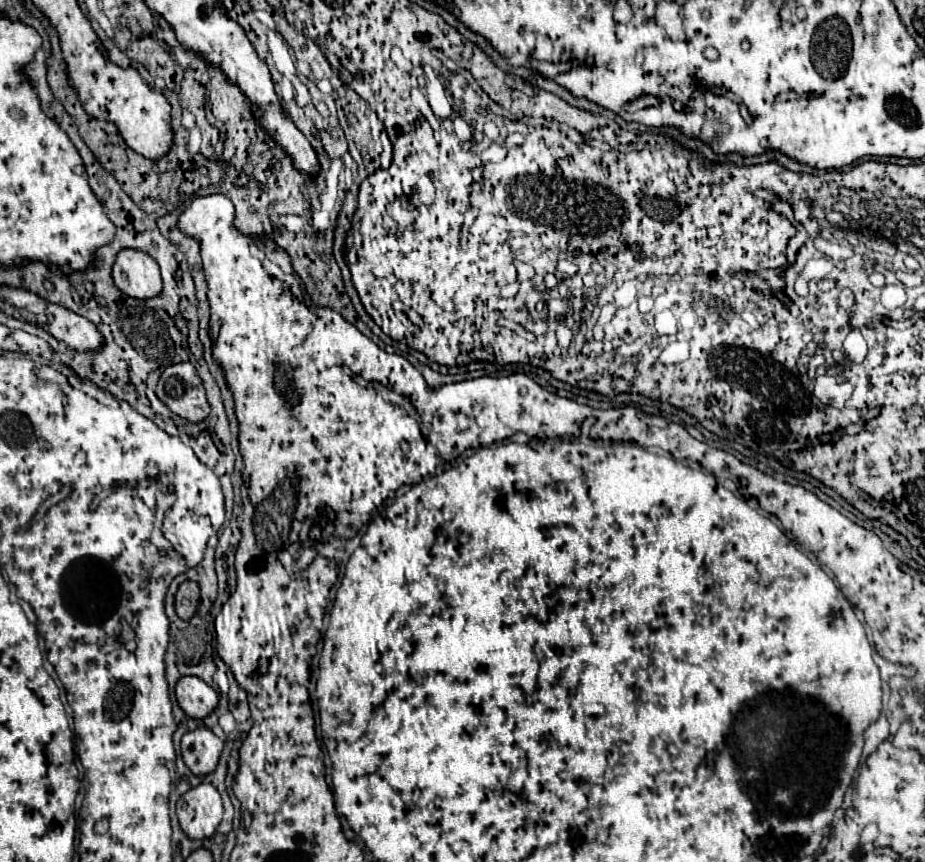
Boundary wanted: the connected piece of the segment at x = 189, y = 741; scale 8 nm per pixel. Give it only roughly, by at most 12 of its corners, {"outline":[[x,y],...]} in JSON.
{"outline":[[207,727],[181,737],[183,761],[199,777],[215,769],[223,741]]}

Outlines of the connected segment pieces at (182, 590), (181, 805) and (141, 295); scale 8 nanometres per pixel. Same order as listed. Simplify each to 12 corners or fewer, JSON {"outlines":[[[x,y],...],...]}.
{"outlines":[[[183,581],[175,593],[175,611],[191,619],[199,603],[195,581]],[[203,781],[177,803],[179,825],[191,839],[211,837],[223,805]],[[125,249],[113,265],[115,285],[133,299],[163,291],[157,261]]]}

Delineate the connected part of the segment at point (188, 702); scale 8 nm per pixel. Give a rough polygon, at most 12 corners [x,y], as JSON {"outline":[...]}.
{"outline":[[195,675],[177,681],[175,697],[195,719],[219,703],[217,691]]}

